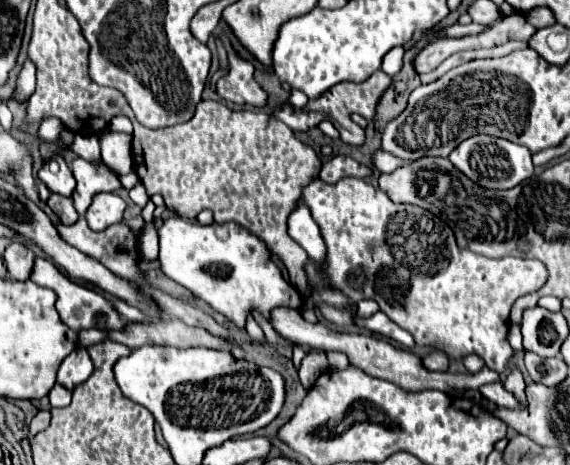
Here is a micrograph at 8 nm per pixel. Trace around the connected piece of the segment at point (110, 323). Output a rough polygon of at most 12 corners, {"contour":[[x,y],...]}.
{"contour":[[48,259],[30,277],[56,291],[60,319],[82,329],[122,331],[128,321],[100,293],[74,283]]}

